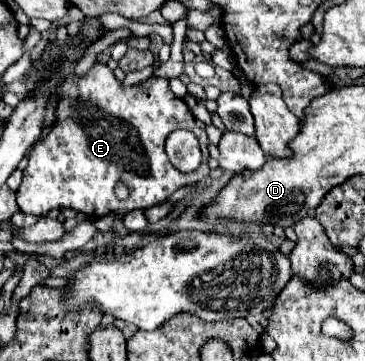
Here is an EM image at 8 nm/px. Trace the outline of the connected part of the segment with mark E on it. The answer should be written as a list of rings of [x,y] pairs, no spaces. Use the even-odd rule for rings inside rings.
[[[95,63],[89,73],[77,77],[67,75],[65,83],[57,87],[57,107],[55,107],[55,123],[51,133],[39,139],[29,151],[29,165],[23,171],[21,187],[17,189],[17,205],[23,213],[43,217],[51,209],[75,209],[83,211],[87,217],[103,217],[109,213],[127,213],[133,209],[153,207],[159,201],[165,201],[177,189],[203,181],[209,175],[209,151],[207,151],[207,133],[195,125],[195,119],[189,107],[171,93],[167,79],[151,77],[143,81],[143,85],[123,85],[115,79],[113,71],[105,63]],[[175,129],[187,129],[197,135],[201,143],[201,165],[193,173],[177,171],[165,153],[165,139]],[[123,183],[129,189],[129,197],[119,201],[115,195],[115,185]]]

